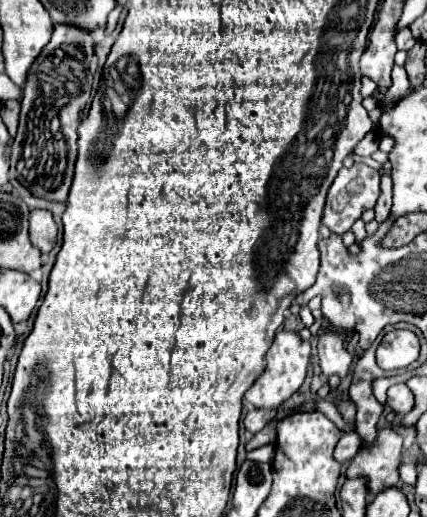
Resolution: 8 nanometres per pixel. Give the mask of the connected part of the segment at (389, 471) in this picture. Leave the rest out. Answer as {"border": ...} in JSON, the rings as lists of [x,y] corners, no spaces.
{"border":[[[381,426],[377,440],[371,446],[365,446],[351,460],[345,476],[369,478],[369,492],[377,496],[381,490],[391,488],[399,482],[399,464],[401,464],[403,438],[389,426]]]}

